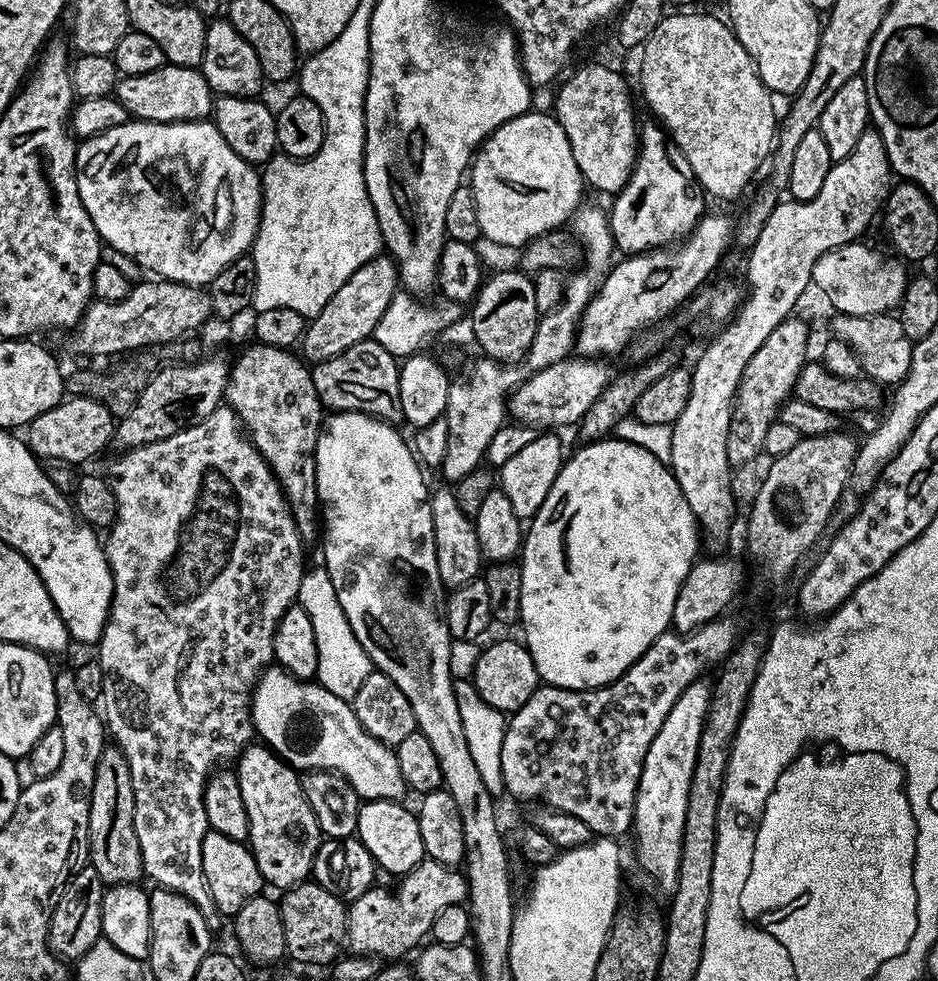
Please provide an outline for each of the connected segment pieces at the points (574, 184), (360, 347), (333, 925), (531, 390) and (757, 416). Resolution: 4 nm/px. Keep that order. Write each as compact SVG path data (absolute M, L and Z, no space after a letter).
M536 111L523 112L495 128L480 145L470 165L470 187L478 210L481 237L514 250L528 244L535 236L567 225L586 193L584 176L578 170L578 162L574 162L574 154L562 126L555 115L548 113L547 116L544 112Z
M371 338L360 341L344 353L311 367L311 381L321 407L335 412L362 412L391 424L403 421L398 378L399 361Z
M314 882L296 884L281 896L284 897L279 897L278 903L286 934L285 953L300 964L331 965L341 955L346 944L348 908L345 901Z
M569 356L548 366L546 370L531 373L508 397L507 415L513 421L529 426L577 425L611 380L611 371L608 372L605 364L605 361L598 358Z
M789 318L758 346L750 358L746 370L736 388L736 398L732 406L730 430L726 438L729 465L748 464L761 455L766 440L766 430L777 419L778 411L785 400L793 395L800 369L806 363L808 352L808 324L804 320Z

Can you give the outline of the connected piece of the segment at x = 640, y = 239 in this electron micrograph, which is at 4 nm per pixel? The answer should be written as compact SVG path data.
M651 123L639 129L636 163L632 166L632 173L628 176L623 190L615 193L613 200L616 201L608 212L608 225L612 227L612 243L619 251L621 248L621 253L624 254L675 245L695 228L700 217L706 212L706 196L694 178L694 170L690 170L690 162L686 162L682 150L663 127L659 123Z

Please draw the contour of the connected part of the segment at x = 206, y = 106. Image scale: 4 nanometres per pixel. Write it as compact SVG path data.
M165 63L150 74L120 76L114 93L126 106L129 117L152 120L155 124L177 124L179 120L208 120L214 107L214 93L206 82L203 71Z

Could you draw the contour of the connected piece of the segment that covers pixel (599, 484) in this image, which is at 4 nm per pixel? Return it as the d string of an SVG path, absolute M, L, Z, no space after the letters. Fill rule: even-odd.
M605 438L595 442L585 443L584 448L580 448L576 453L569 455L564 461L564 465L560 467L558 478L554 478L554 486L550 490L550 494L546 494L546 502L542 502L542 506L538 510L538 514L533 516L526 528L526 535L522 540L522 557L524 561L519 561L518 567L522 574L522 598L520 599L520 618L519 623L524 624L524 636L522 636L523 643L527 645L529 654L533 656L534 666L537 667L537 674L539 679L545 685L553 688L571 688L573 690L591 690L594 688L603 688L606 684L613 684L614 681L623 674L623 672L643 654L643 652L657 640L664 632L669 631L672 623L672 611L674 610L674 598L678 598L678 590L682 586L682 582L686 578L688 571L692 569L694 561L697 559L696 547L702 541L702 533L696 522L696 515L688 511L688 503L682 494L682 490L678 486L678 482L672 477L671 467L665 461L654 458L646 450L642 450L642 446L634 446L625 440L617 440L615 438Z

